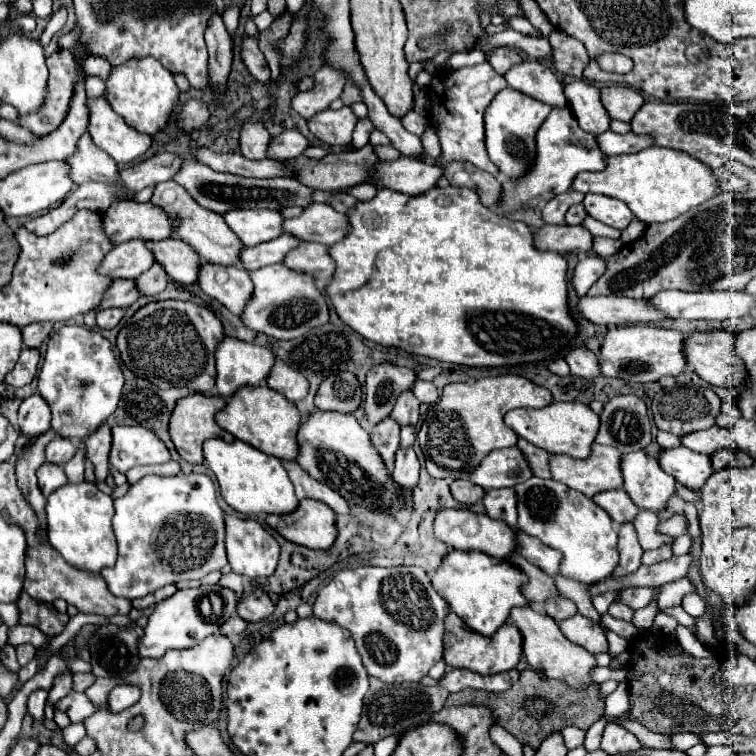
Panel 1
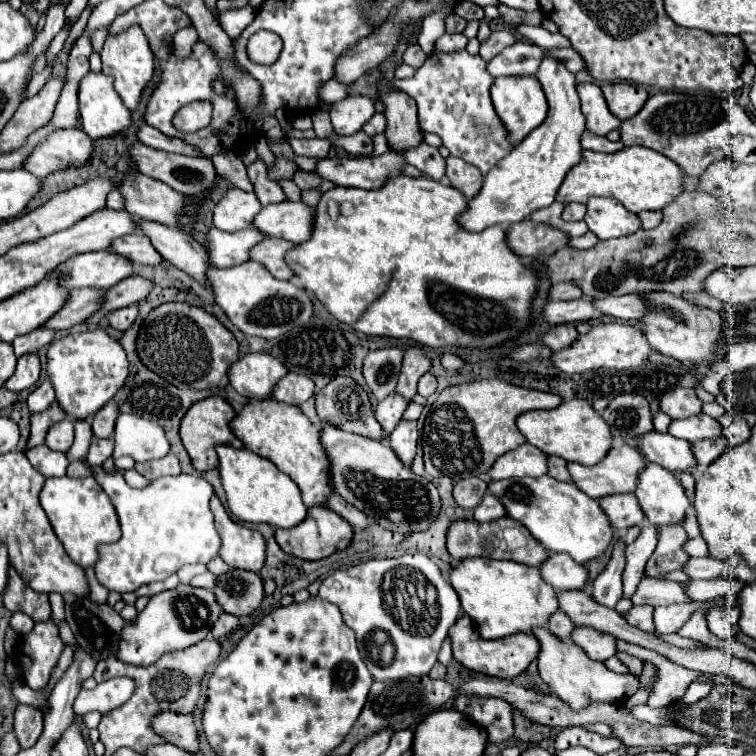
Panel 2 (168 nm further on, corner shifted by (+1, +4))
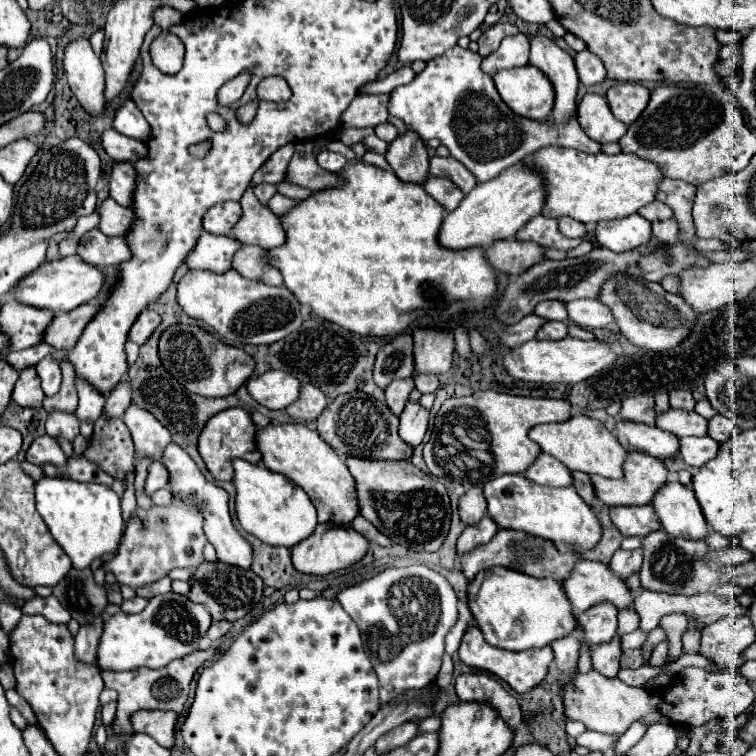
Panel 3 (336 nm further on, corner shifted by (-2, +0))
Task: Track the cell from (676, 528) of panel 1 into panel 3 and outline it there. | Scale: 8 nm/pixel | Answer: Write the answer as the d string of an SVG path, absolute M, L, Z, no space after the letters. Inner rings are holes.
M637 548L637 550L617 550L615 554L613 554L613 558L611 558L611 568L615 568L615 572L619 574L619 576L623 576L623 578L629 578L629 574L633 574L633 572L637 572L639 568L641 568L641 562L643 562L643 550L641 548Z

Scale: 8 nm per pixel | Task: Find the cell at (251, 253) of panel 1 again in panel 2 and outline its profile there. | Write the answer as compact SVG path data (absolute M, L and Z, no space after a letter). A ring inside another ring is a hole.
M212 228L208 232L208 250L210 262L216 268L234 268L236 264L248 262L248 252L252 246L264 240L262 232L256 228L240 230L240 232L222 232Z

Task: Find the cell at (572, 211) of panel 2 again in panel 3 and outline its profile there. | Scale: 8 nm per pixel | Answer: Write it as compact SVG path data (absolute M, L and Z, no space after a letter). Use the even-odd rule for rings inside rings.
M561 218L559 220L559 232L567 238L581 238L585 236L589 228L585 224L579 224L577 220L571 220L571 218Z

